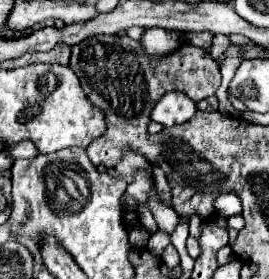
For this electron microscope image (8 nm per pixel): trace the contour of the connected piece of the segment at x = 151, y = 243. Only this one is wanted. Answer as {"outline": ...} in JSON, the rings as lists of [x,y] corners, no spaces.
{"outline":[[[157,232],[150,236],[146,249],[153,255],[160,257],[164,249],[170,244],[170,235],[163,232]]]}

